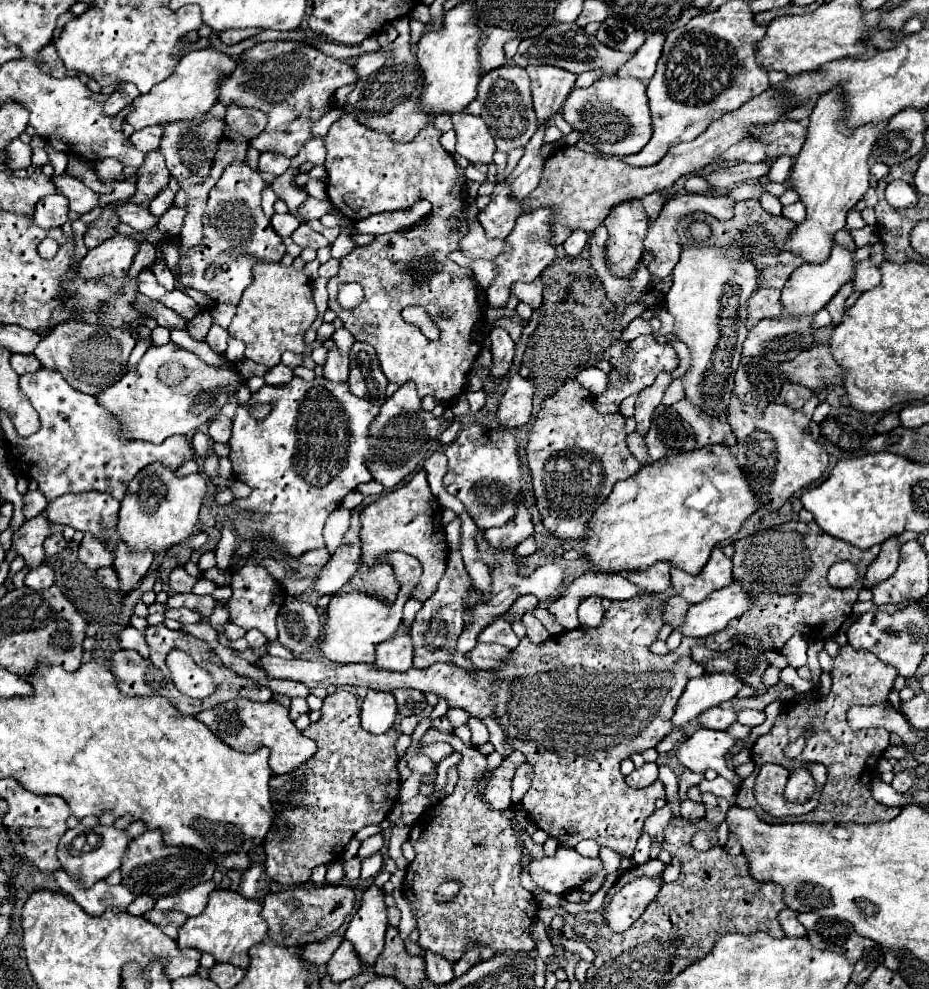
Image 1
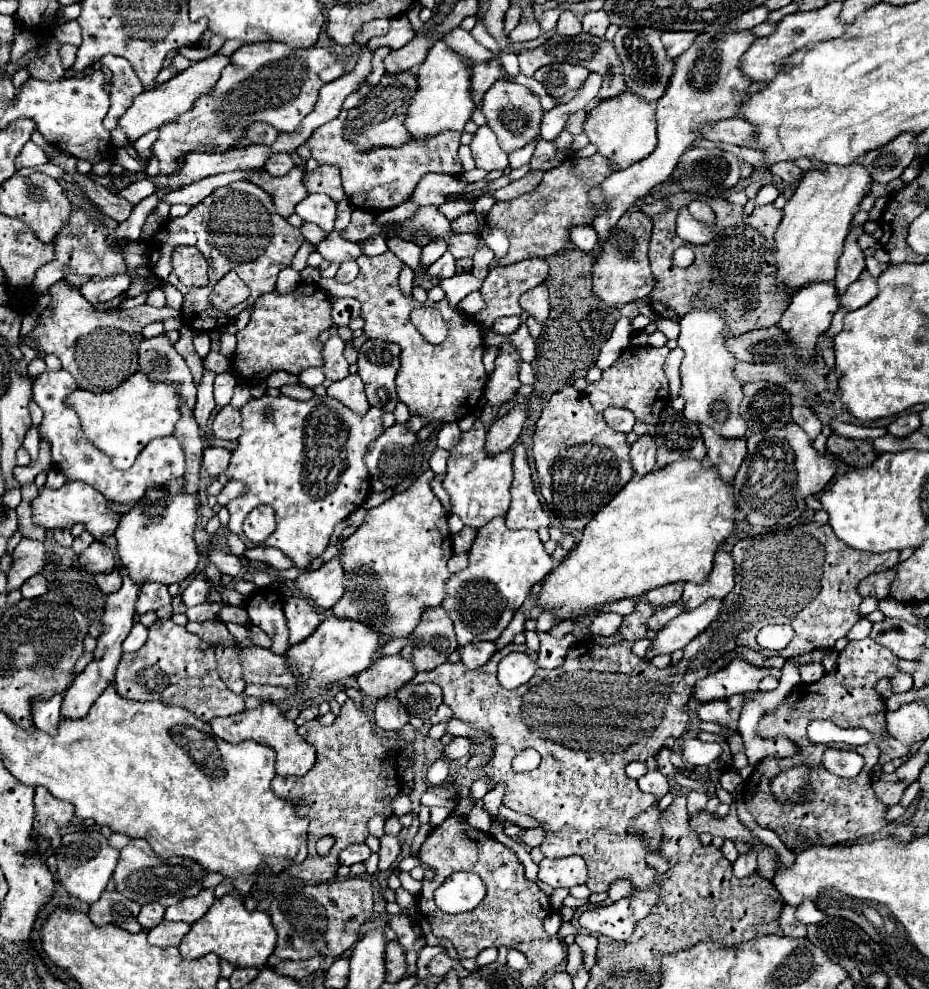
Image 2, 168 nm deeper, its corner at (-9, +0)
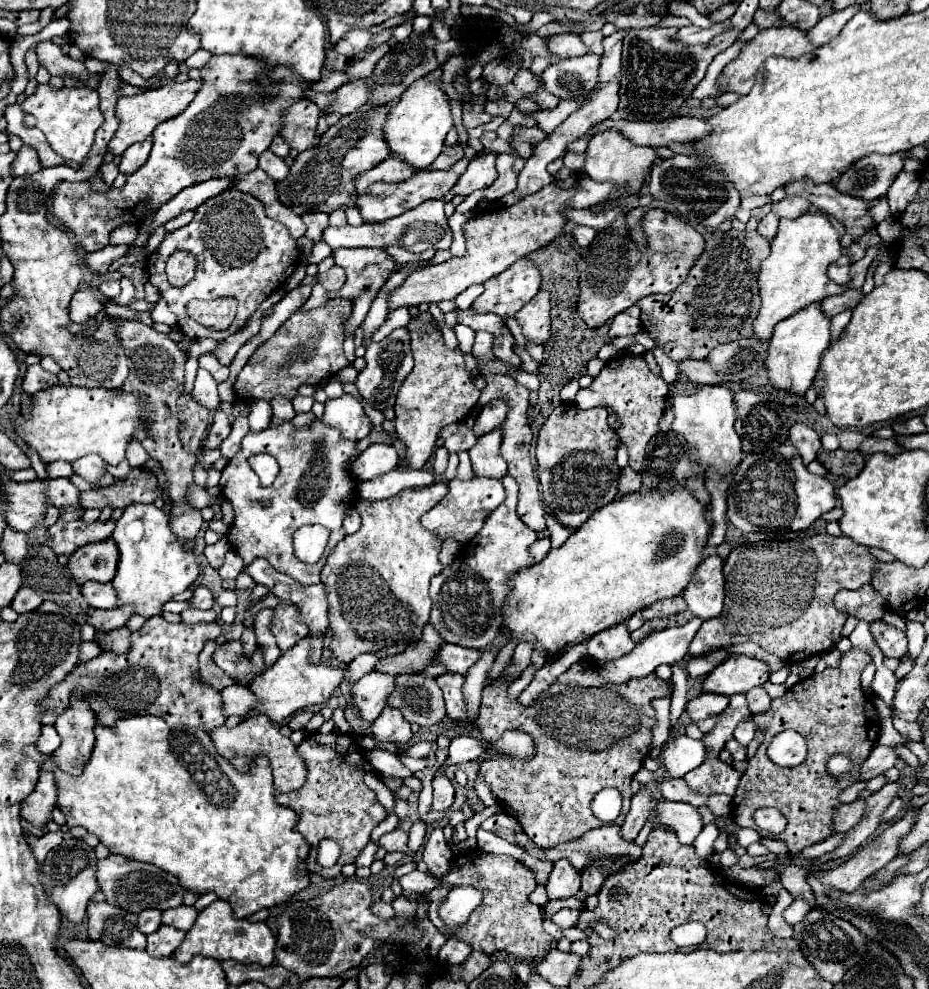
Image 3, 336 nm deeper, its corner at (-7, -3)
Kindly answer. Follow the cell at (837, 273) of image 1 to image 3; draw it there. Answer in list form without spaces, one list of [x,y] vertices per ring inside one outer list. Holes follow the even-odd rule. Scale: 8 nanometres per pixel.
[[[812,303],[806,309],[794,313],[792,317],[780,321],[774,327],[774,335],[770,337],[770,349],[766,359],[770,383],[778,389],[804,395],[816,377],[822,353],[828,349],[828,345],[830,345],[830,319],[824,315],[820,303]]]

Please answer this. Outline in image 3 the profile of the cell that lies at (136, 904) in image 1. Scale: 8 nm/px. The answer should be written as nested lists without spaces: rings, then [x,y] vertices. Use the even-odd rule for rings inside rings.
[[[144,909],[144,911],[138,915],[138,929],[140,929],[144,935],[156,931],[156,929],[162,925],[160,917],[162,917],[162,913],[160,913],[158,909]]]

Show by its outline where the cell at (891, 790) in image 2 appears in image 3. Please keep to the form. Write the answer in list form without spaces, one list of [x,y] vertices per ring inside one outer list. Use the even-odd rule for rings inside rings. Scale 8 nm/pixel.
[[[856,799],[848,805],[842,805],[840,809],[836,809],[836,831],[838,833],[846,833],[850,831],[854,825],[858,825],[864,817],[864,799]]]

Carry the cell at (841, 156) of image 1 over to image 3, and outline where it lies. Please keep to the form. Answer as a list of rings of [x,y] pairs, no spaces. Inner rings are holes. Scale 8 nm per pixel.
[[[806,211],[796,219],[780,219],[778,233],[772,239],[770,247],[772,247],[772,253],[770,257],[764,259],[758,273],[762,305],[754,321],[754,335],[764,341],[772,337],[772,329],[778,321],[808,307],[810,303],[822,301],[828,295],[836,295],[840,293],[840,289],[846,289],[846,287],[861,288],[868,268],[877,254],[876,247],[868,248],[864,258],[851,265],[852,281],[848,285],[840,286],[830,281],[826,271],[828,271],[828,265],[842,255],[842,245],[840,245],[838,231],[832,227],[832,223],[828,221],[828,215],[822,211]]]

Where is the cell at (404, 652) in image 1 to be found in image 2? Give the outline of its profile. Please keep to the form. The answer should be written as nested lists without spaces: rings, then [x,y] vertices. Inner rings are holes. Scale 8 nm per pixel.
[[[398,654],[384,656],[376,660],[374,666],[370,666],[370,670],[364,670],[362,674],[358,674],[358,686],[364,696],[376,702],[396,692],[398,688],[402,688],[406,682],[414,678],[414,674],[416,674],[414,666],[402,656]]]

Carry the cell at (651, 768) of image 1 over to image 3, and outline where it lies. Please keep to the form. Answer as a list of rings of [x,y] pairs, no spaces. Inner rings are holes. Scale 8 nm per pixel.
[[[640,787],[640,791],[632,797],[632,807],[626,815],[626,821],[622,825],[622,833],[628,839],[636,839],[636,835],[640,833],[640,829],[644,827],[648,815],[654,811],[656,807],[656,795],[648,789],[648,787]]]

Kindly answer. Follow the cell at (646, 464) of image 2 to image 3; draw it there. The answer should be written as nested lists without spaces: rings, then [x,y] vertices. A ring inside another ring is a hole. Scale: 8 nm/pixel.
[[[624,467],[622,469],[622,475],[620,475],[620,495],[626,495],[626,493],[634,493],[638,491],[642,485],[642,475],[638,471],[634,471],[632,467]]]

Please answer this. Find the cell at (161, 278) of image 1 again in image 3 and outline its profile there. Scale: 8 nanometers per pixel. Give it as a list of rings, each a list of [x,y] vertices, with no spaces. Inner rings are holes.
[[[160,299],[160,301],[156,303],[156,307],[154,307],[154,311],[152,311],[152,319],[154,319],[156,323],[166,323],[166,325],[170,325],[170,327],[176,325],[176,315],[168,309],[168,303],[166,303],[164,299]]]

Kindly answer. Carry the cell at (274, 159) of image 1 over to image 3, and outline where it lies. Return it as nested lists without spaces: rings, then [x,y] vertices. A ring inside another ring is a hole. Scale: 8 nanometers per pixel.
[[[264,151],[264,153],[260,155],[258,167],[260,167],[266,175],[270,175],[274,181],[282,181],[282,179],[288,175],[288,165],[284,163],[282,157],[274,155],[272,151]]]

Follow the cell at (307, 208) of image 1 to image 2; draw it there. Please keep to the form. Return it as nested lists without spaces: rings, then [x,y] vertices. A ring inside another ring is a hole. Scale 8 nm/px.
[[[310,194],[296,206],[296,214],[304,222],[314,222],[326,232],[334,230],[336,212],[338,212],[336,202],[326,194]]]

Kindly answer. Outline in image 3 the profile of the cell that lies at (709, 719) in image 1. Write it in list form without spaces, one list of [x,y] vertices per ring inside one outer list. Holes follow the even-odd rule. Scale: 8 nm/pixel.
[[[700,693],[698,697],[694,697],[688,703],[688,715],[692,721],[702,721],[708,719],[712,715],[722,713],[728,707],[728,697],[720,697],[720,695],[710,695],[710,693]]]

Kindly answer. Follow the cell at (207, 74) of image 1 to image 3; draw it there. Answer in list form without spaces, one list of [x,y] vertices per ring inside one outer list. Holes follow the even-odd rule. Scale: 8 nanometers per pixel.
[[[170,79],[166,85],[158,87],[158,89],[150,89],[142,95],[132,95],[132,97],[120,97],[118,101],[118,117],[120,117],[120,127],[118,131],[114,133],[108,149],[114,153],[114,155],[122,155],[130,145],[138,143],[138,141],[144,141],[152,135],[154,127],[166,119],[172,119],[176,115],[180,115],[194,99],[196,91],[202,87],[202,79],[188,79],[188,81],[174,81]]]

